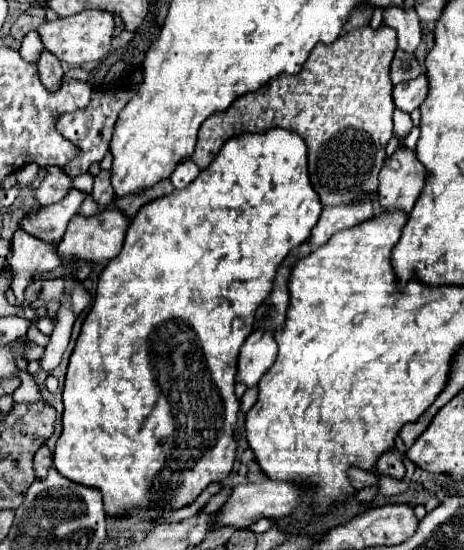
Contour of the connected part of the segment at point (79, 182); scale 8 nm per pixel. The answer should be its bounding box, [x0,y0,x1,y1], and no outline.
[71,173,93,193]

